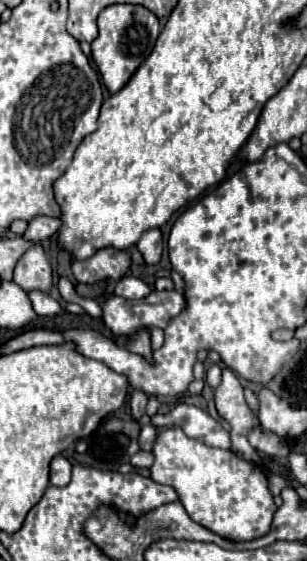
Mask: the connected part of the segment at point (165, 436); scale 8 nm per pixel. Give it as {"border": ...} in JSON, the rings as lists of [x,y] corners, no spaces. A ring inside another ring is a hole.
{"border":[[[180,427],[162,429],[152,453],[154,465],[150,467],[150,477],[156,483],[174,487],[178,501],[202,527],[236,543],[264,537],[270,531],[276,505],[266,475],[254,463],[240,459],[228,449],[208,447],[190,439]]]}

